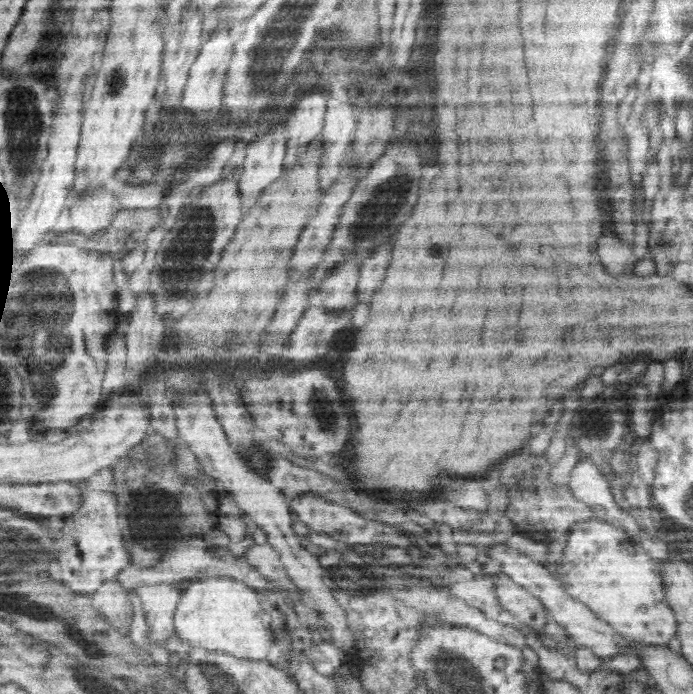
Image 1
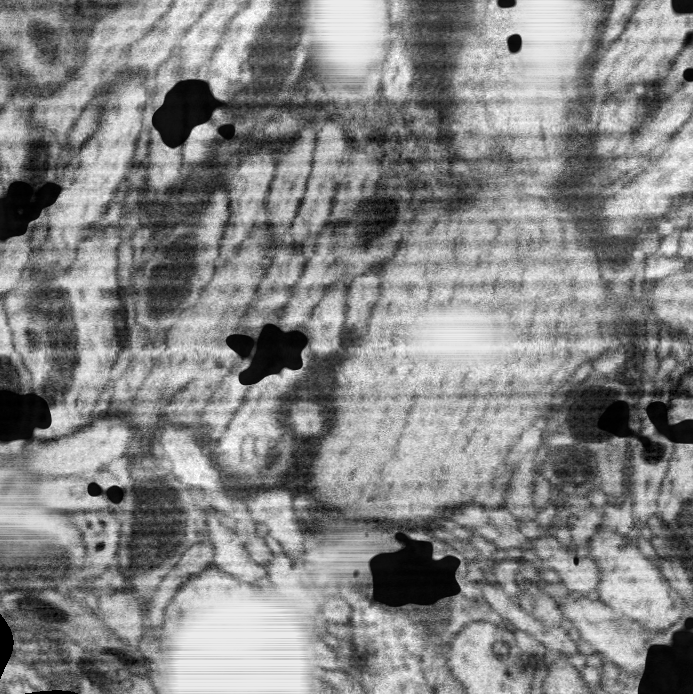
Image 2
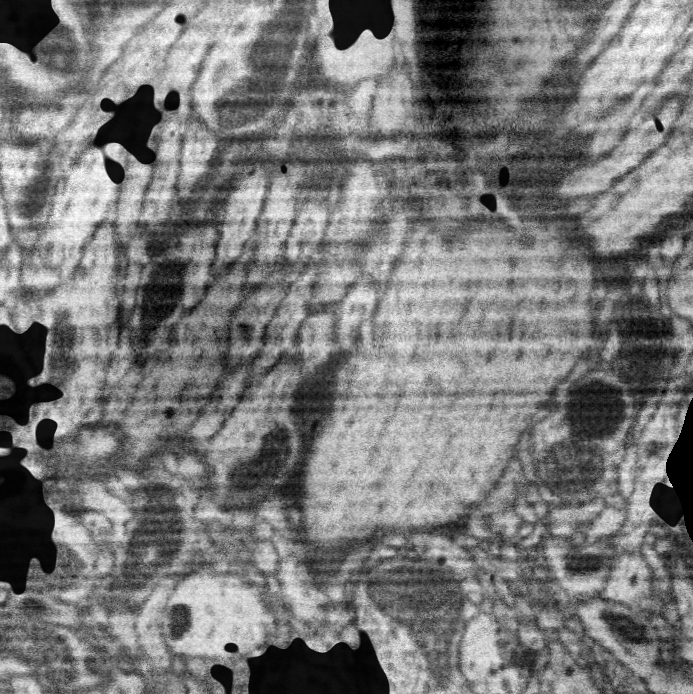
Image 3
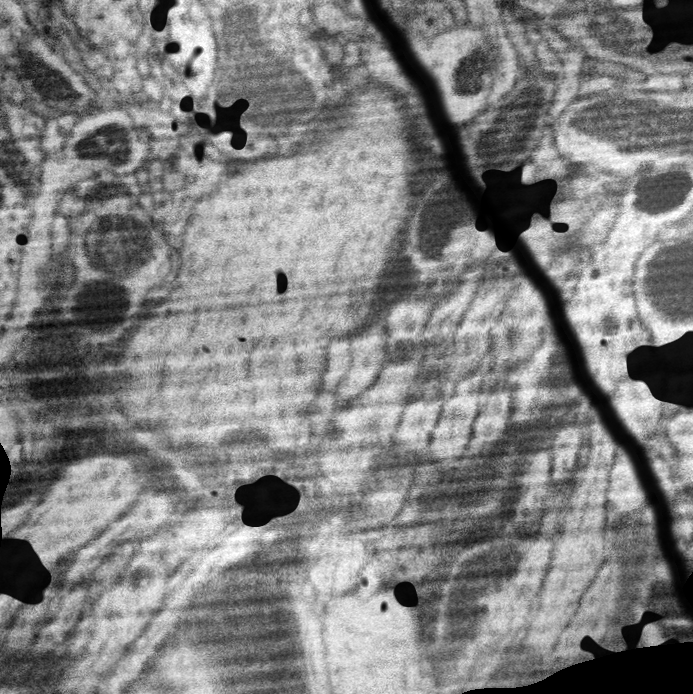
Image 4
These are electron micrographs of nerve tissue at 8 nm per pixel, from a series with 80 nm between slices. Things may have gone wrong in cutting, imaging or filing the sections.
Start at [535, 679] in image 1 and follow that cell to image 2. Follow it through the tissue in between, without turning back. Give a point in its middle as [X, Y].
[503, 682]

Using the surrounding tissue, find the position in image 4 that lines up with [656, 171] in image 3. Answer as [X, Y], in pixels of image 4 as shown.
[55, 543]

